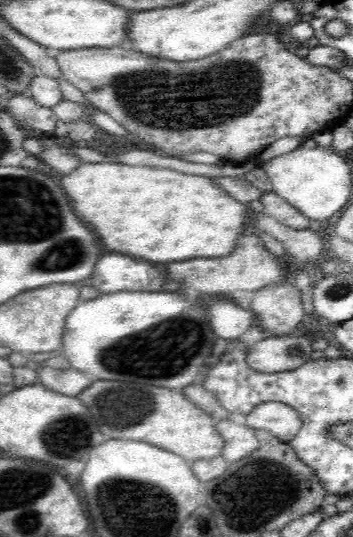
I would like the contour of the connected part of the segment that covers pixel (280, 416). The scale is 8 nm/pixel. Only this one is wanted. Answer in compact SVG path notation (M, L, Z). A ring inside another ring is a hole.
M282 402L259 404L246 416L246 426L263 430L279 440L290 443L301 426L298 412Z

